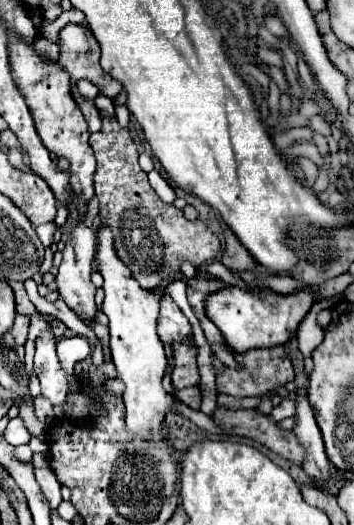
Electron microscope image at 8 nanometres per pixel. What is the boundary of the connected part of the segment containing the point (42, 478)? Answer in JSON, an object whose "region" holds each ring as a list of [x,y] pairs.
{"region":[[[43,467],[43,469],[35,469],[35,477],[37,477],[37,483],[39,483],[41,491],[45,493],[51,509],[57,509],[63,499],[61,499],[61,485],[59,485],[55,473],[49,467]]]}

